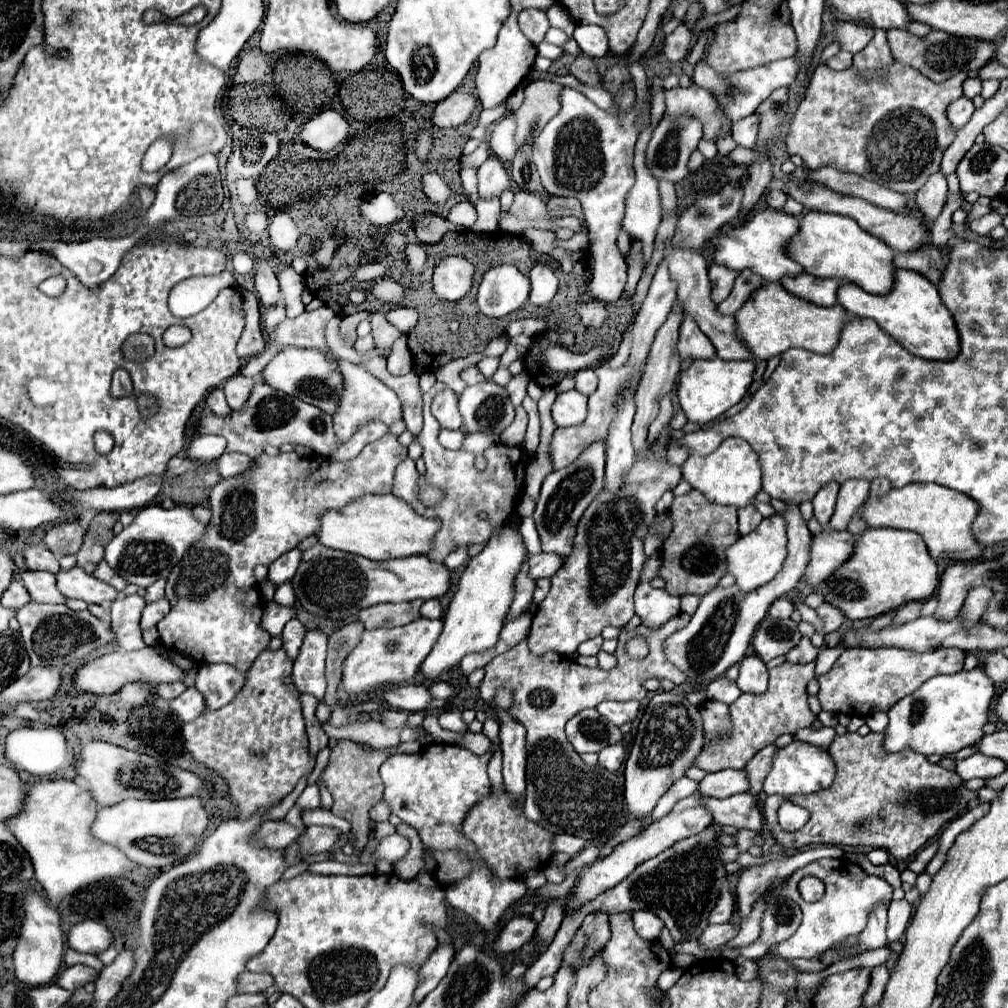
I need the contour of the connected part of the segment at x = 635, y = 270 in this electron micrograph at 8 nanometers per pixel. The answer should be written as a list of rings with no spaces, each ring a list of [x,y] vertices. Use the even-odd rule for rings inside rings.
[[[630,253],[626,256],[626,260],[628,261],[628,278],[625,285],[625,290],[627,290],[627,298],[629,298],[629,296],[631,296],[631,292],[636,290],[643,270],[640,260],[636,255]]]

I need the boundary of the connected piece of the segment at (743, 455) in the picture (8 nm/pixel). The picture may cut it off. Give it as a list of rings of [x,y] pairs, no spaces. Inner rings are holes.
[[[727,438],[719,444],[719,448],[707,456],[691,454],[683,464],[683,478],[709,502],[727,504],[727,506],[747,506],[755,494],[761,490],[761,470],[757,462],[757,454],[743,438]]]

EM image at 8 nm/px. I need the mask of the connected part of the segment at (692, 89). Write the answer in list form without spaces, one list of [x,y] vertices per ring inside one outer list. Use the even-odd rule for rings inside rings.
[[[691,84],[687,88],[671,88],[665,92],[665,102],[667,102],[667,114],[691,114],[697,116],[705,130],[703,138],[707,140],[717,140],[721,138],[721,114],[715,98],[711,96],[709,90],[699,88],[697,84]]]

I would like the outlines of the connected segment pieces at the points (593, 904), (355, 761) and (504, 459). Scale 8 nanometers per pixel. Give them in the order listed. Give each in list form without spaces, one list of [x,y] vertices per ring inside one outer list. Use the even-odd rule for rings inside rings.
[[[711,824],[701,834],[675,842],[669,850],[665,850],[665,852],[657,854],[655,858],[649,858],[641,866],[637,866],[623,882],[619,882],[611,890],[605,890],[595,900],[583,904],[575,914],[567,914],[563,918],[559,932],[555,934],[555,940],[551,942],[547,952],[541,954],[541,958],[537,958],[537,962],[533,962],[527,968],[527,972],[523,974],[523,980],[533,988],[541,978],[555,976],[557,970],[561,968],[561,954],[563,954],[565,946],[571,942],[573,934],[577,932],[577,926],[583,922],[583,918],[589,912],[597,912],[597,910],[607,912],[607,914],[615,914],[615,912],[623,912],[623,910],[633,910],[633,912],[649,910],[665,922],[675,944],[685,942],[685,938],[697,940],[703,932],[703,898],[705,898],[705,928],[707,928],[709,914],[719,898],[721,882],[727,880],[723,862],[721,862],[721,858],[717,858],[719,826],[717,828],[715,826],[717,824]]]
[[[339,740],[337,746],[331,752],[329,764],[321,774],[321,780],[325,782],[327,790],[333,796],[333,808],[331,812],[339,818],[345,818],[351,822],[351,834],[353,834],[353,848],[363,850],[369,842],[369,832],[371,832],[371,820],[369,820],[369,810],[381,802],[383,788],[381,788],[381,778],[379,778],[379,766],[391,756],[387,748],[377,750],[365,750],[363,744],[357,744],[353,740]]]
[[[437,381],[430,390],[423,393],[425,426],[423,426],[421,434],[417,436],[417,440],[423,446],[423,460],[427,464],[427,472],[423,474],[423,478],[441,482],[441,486],[445,490],[445,500],[435,508],[421,506],[421,502],[417,500],[415,482],[413,482],[413,480],[421,478],[421,474],[417,474],[415,462],[409,460],[409,458],[397,466],[395,486],[393,486],[393,496],[397,496],[399,500],[405,500],[409,506],[413,506],[413,510],[417,514],[421,514],[423,518],[439,518],[441,520],[441,528],[435,534],[433,548],[425,554],[429,560],[439,562],[439,564],[443,564],[447,554],[453,552],[459,546],[485,542],[491,536],[493,528],[503,524],[509,518],[509,514],[513,514],[515,504],[517,504],[517,496],[521,492],[521,486],[525,484],[525,472],[527,472],[527,464],[529,464],[529,454],[525,452],[523,446],[521,448],[519,446],[507,446],[507,444],[489,446],[483,452],[483,458],[485,458],[485,468],[483,470],[479,470],[475,466],[475,454],[471,454],[467,450],[447,450],[447,448],[443,448],[437,442],[439,428],[437,428],[437,420],[429,412],[429,402],[432,402],[434,396],[445,388],[444,383]],[[479,510],[487,512],[487,520],[481,520],[477,516]]]

